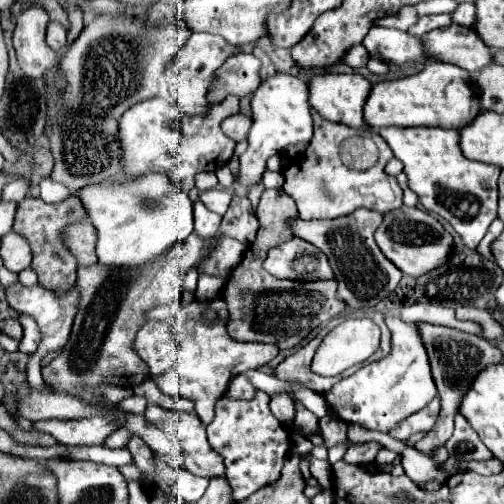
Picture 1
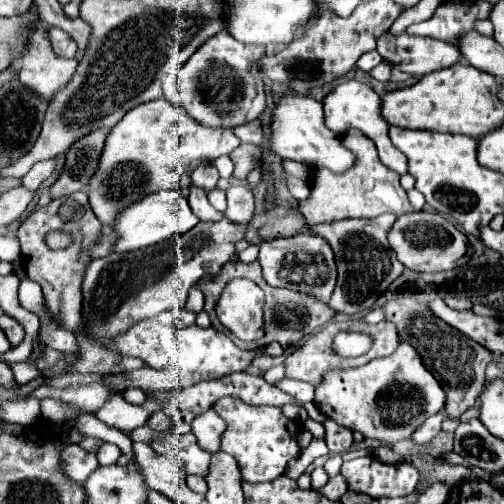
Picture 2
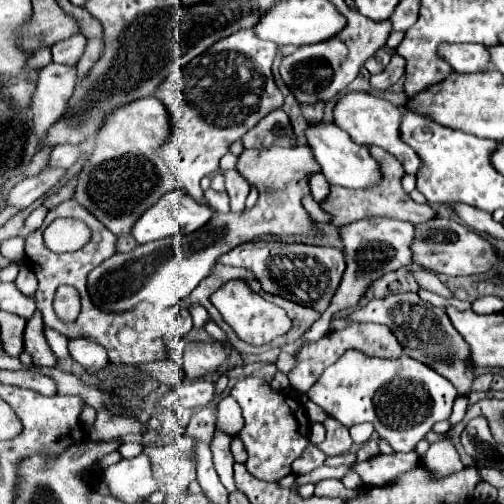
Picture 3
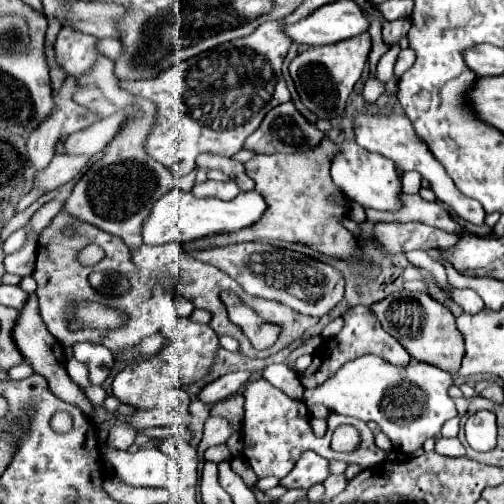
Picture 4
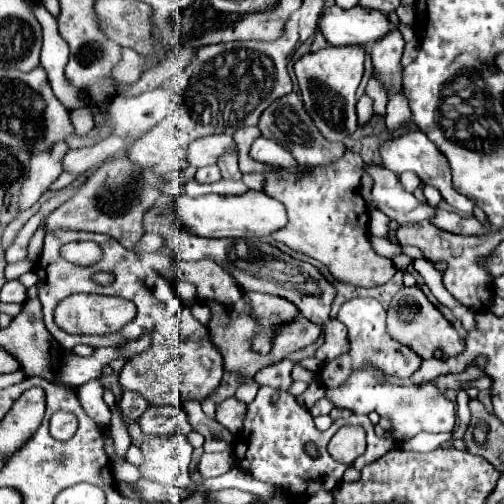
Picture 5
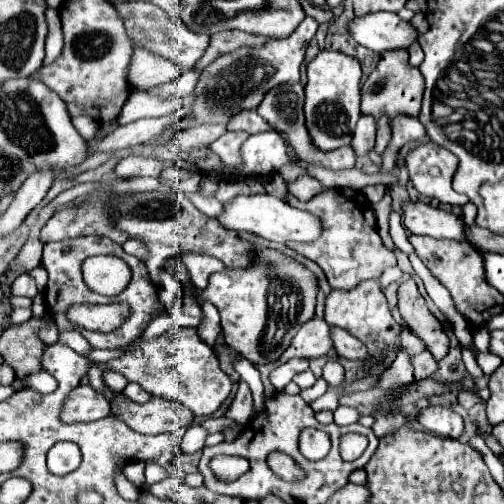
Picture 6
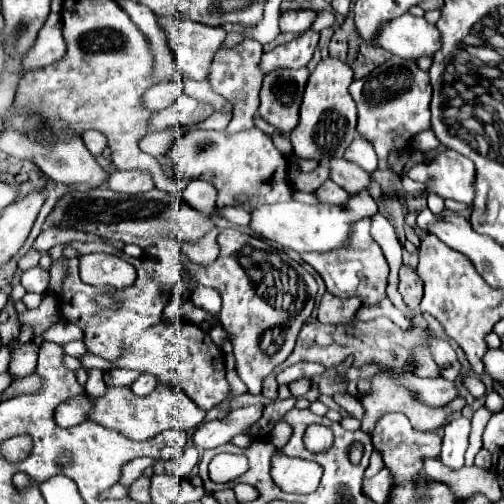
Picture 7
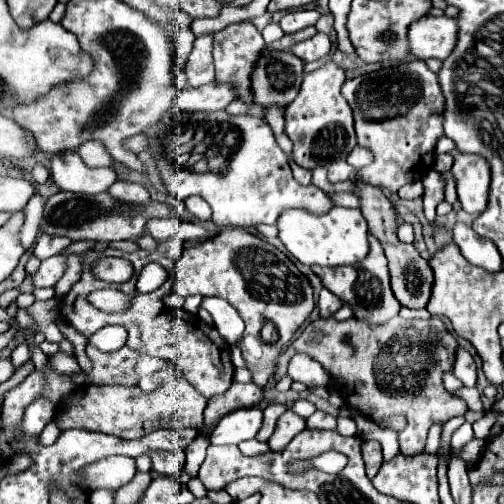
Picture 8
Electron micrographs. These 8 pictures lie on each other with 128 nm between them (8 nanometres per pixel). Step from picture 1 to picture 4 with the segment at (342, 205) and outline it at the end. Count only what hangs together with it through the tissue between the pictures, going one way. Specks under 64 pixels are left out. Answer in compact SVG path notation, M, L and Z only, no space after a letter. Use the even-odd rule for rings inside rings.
M400 192L400 208L380 212L366 208L366 222L422 222L446 232L460 232L462 226L450 218L450 214L436 202L426 202L418 194Z

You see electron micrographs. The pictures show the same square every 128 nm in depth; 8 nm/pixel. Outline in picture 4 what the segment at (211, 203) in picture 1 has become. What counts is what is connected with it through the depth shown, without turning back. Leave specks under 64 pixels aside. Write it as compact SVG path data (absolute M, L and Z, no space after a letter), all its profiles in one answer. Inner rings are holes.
M206 180L192 188L194 196L200 196L200 198L210 196L210 198L220 198L220 200L232 200L238 192L240 190L234 182L214 182L214 180Z

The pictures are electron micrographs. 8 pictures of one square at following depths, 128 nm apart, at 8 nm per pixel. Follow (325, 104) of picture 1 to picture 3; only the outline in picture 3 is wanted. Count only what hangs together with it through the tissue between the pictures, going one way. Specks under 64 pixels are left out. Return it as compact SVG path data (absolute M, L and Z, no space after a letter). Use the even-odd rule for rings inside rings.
M348 92L334 106L334 124L344 132L348 132L356 144L374 144L384 148L386 152L390 152L402 162L406 174L414 174L420 166L420 160L416 158L416 152L400 140L400 134L398 134L400 118L402 118L402 110L398 106L390 104L384 98L372 96L368 92Z

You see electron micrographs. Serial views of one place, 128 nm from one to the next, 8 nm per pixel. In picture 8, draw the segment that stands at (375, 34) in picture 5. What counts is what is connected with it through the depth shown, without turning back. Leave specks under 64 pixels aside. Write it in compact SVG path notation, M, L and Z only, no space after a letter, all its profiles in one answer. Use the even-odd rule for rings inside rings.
M422 16L408 26L408 46L418 60L444 60L456 46L456 20L446 16Z

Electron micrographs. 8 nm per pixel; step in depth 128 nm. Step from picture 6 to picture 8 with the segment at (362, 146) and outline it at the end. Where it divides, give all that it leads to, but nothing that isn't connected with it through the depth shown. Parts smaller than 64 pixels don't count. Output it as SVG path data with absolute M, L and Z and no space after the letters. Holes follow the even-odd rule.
M356 146L356 148L348 154L348 164L352 164L354 168L364 168L364 166L368 166L372 160L374 160L374 156L372 156L372 152L370 152L368 148Z

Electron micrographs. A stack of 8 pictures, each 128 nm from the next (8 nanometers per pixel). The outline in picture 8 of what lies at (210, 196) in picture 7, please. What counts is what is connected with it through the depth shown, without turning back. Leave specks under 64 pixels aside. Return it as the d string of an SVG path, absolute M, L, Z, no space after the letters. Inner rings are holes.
M190 196L190 198L184 200L184 202L186 202L186 208L190 210L192 216L196 216L196 218L200 218L200 220L208 220L208 218L210 218L212 210L210 210L208 202L204 202L202 196Z

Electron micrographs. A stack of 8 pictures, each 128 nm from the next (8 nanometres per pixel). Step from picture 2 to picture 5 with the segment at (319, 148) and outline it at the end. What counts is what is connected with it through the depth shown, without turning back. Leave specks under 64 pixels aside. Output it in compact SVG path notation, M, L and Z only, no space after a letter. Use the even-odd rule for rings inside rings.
M368 162L364 164L362 172L374 180L368 202L380 212L384 212L390 220L404 224L430 220L434 216L434 210L430 206L418 202L414 194L404 190L404 186L392 170L376 162Z

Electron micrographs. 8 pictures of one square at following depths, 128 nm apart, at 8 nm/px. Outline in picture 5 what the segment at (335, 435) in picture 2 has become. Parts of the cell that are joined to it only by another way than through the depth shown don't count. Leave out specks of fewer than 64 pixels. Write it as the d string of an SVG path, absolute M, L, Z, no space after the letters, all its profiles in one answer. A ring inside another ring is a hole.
M260 386L256 398L248 404L248 412L246 412L246 418L244 418L244 428L236 436L234 456L238 460L238 466L242 470L250 472L252 478L278 486L278 488L288 488L288 484L294 478L312 480L312 478L322 476L322 478L330 478L330 490L332 490L336 486L336 482L342 480L342 472L348 466L342 464L342 462L336 462L328 454L326 446L328 446L330 438L336 434L336 430L340 426L344 426L344 424L358 424L368 434L368 448L366 448L366 452L352 462L352 466L356 470L362 470L368 462L372 464L374 460L378 460L386 452L394 450L394 446L396 446L394 440L390 440L390 438L384 440L384 438L378 438L374 434L374 426L368 420L368 416L352 414L350 418L338 418L338 420L334 420L334 424L328 430L318 432L314 428L310 412L304 406L300 406L294 396L290 396L288 392L280 392L280 390L268 388L268 386ZM310 442L318 448L318 458L316 460L310 460L310 456L306 452L306 444L310 444Z

